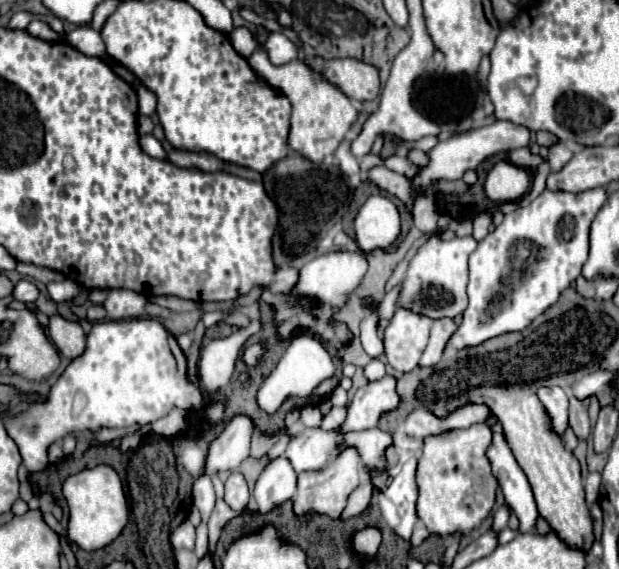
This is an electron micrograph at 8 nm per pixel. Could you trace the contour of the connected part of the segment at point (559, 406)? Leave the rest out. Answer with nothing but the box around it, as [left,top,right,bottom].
[536,387,568,435]

